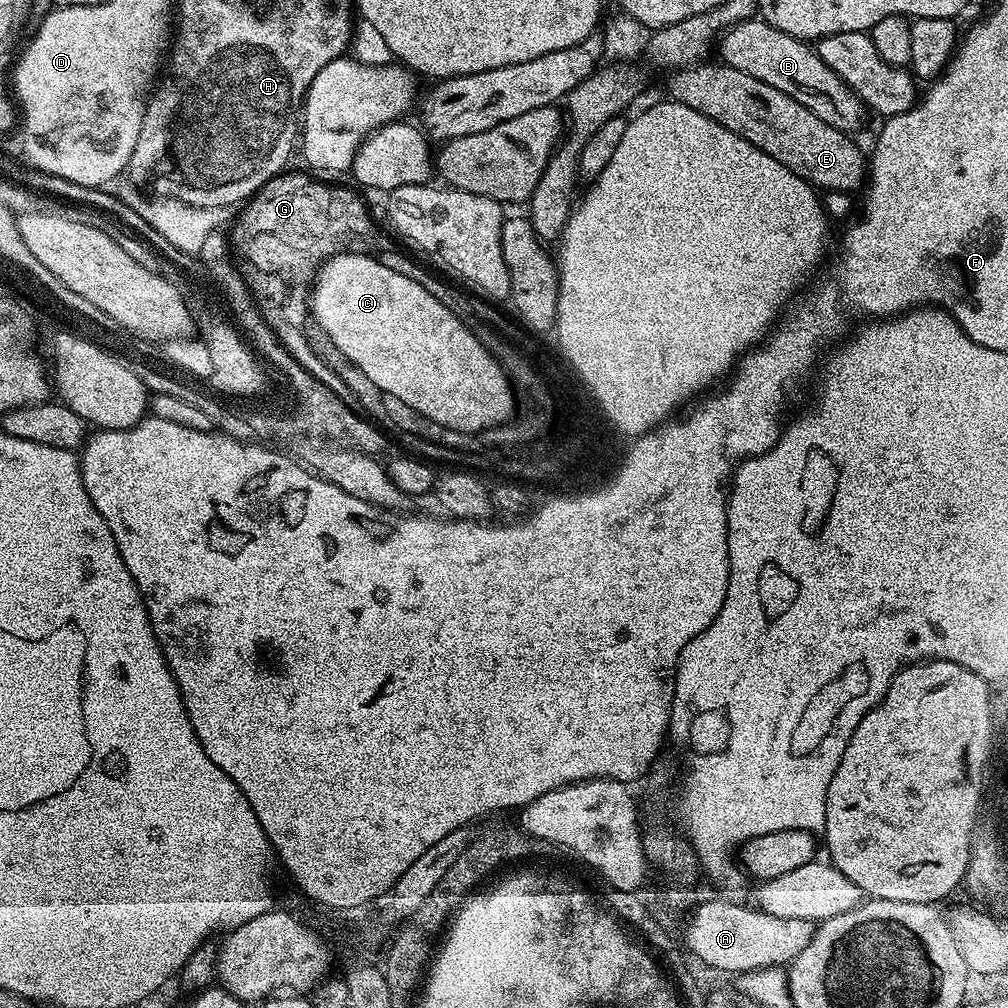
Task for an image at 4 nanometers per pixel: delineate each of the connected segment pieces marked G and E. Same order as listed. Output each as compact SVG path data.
M285 171L273 180L264 183L256 195L251 197L252 209L248 212L248 220L252 228L244 220L236 224L236 233L232 240L236 243L235 255L240 255L258 275L264 276L255 281L259 293L272 293L272 287L284 292L290 286L304 287L308 279L319 269L325 260L331 256L337 256L343 252L361 252L363 256L375 256L382 266L390 266L390 257L401 252L398 244L395 244L378 225L372 221L373 213L365 197L360 192L351 192L348 188L339 188L336 184L323 184L312 176L303 176L300 172Z
M723 62L708 63L673 71L667 95L678 104L690 106L690 110L706 114L706 118L714 118L726 130L734 130L734 134L746 138L746 142L758 146L770 158L778 158L782 166L817 190L852 194L865 183L866 156L860 153L849 133L822 122L818 114L806 110L802 102L794 102L790 94L782 94L782 90L774 90L774 86L766 86L766 82L750 78L742 70Z

